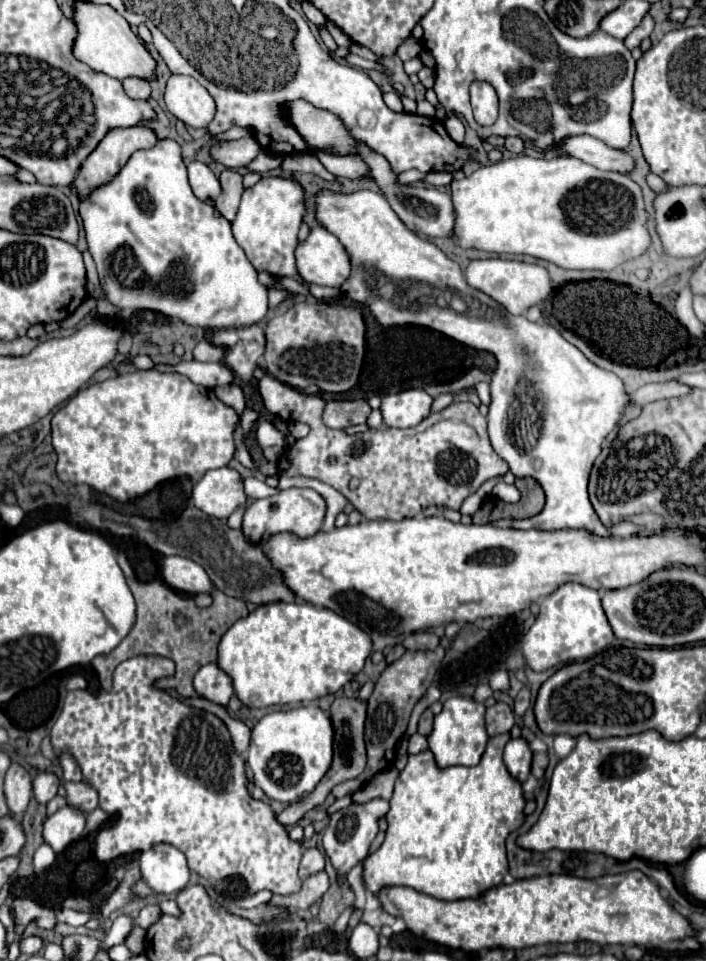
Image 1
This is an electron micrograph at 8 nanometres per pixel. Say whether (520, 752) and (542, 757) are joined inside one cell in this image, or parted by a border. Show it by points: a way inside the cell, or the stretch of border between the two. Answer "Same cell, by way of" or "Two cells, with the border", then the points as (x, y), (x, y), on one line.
Two cells, with the border (531, 774), (533, 753)

